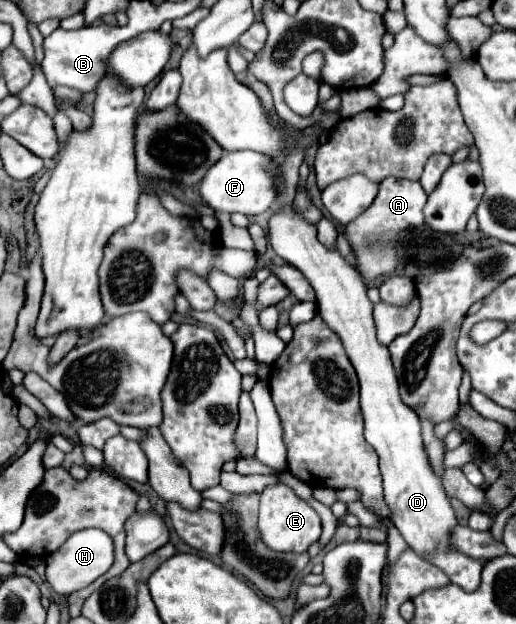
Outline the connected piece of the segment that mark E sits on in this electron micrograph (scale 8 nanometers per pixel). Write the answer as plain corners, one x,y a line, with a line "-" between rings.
282,482
266,486
260,494
260,520
258,528
266,546
278,552
304,552
308,546
320,538
322,524
318,512
302,498
294,494
294,490

